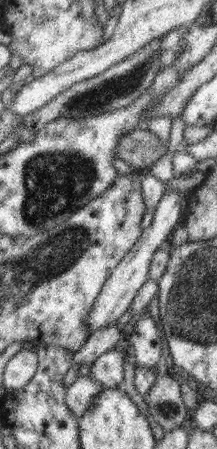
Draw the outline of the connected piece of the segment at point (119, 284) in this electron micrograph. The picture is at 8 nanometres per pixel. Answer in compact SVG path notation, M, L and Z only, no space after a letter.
M186 191L167 192L162 195L160 202L158 202L155 208L152 223L142 231L143 235L140 241L122 258L122 261L120 261L118 266L110 273L108 280L106 280L102 290L100 290L92 311L89 313L89 318L87 319L89 325L88 337L97 329L108 327L110 324L116 324L116 321L128 311L138 290L149 280L149 268L154 254L156 254L156 251L164 244L164 240L168 238L170 232L181 225L183 217L182 214L180 214L180 201L187 199L187 195L188 192Z

